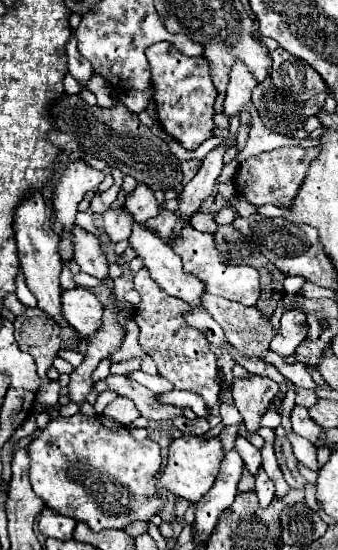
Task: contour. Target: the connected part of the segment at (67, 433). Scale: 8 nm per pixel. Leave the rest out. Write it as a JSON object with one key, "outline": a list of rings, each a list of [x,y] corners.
{"outline":[[[77,413],[77,415],[73,415],[73,417],[57,417],[57,419],[51,419],[51,421],[49,421],[49,425],[41,431],[41,435],[39,435],[35,441],[31,441],[31,447],[29,447],[29,457],[31,457],[31,461],[29,461],[29,481],[31,481],[31,487],[33,487],[35,495],[43,499],[45,507],[49,507],[49,509],[53,509],[53,511],[57,511],[57,513],[61,513],[61,515],[65,515],[65,517],[71,517],[71,519],[75,519],[75,521],[87,523],[91,531],[125,529],[125,527],[131,525],[133,521],[149,521],[153,515],[159,515],[161,509],[163,509],[163,505],[165,505],[163,497],[159,495],[157,479],[155,479],[157,473],[161,471],[159,445],[157,445],[155,441],[151,441],[151,439],[135,441],[135,439],[129,435],[129,431],[127,431],[123,425],[119,425],[119,421],[115,421],[115,419],[111,419],[111,417],[109,417],[109,427],[105,427],[105,425],[99,421],[99,417],[105,417],[105,415],[87,417],[87,415],[83,415],[83,413]]]}

